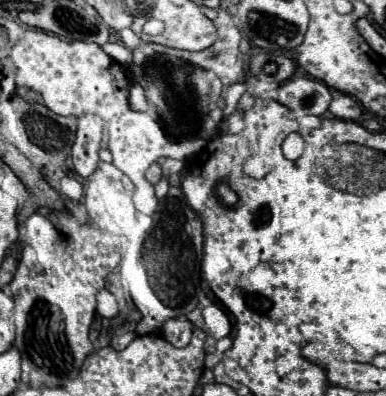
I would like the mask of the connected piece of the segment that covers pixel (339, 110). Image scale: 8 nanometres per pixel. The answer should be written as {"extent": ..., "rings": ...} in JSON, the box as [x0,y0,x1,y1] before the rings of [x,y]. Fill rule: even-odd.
{"extent":[329,94,363,120],"rings":[[[337,94],[331,100],[329,112],[339,120],[357,120],[363,113],[361,105],[349,94]]]}

